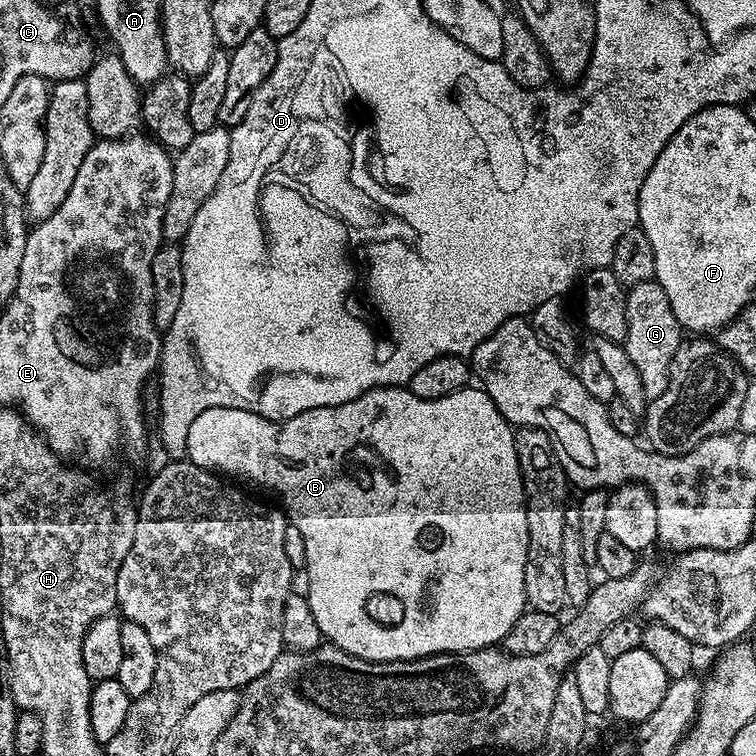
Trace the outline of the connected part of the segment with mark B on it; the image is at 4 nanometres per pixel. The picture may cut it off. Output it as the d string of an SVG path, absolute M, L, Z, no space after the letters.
M406 386L371 388L350 402L306 410L294 418L282 421L267 420L241 408L207 408L190 425L186 456L194 466L209 470L219 469L225 477L235 478L237 481L249 480L250 483L273 492L280 499L279 507L288 517L289 525L296 528L306 542L306 595L308 605L314 610L314 622L318 622L321 637L336 648L346 650L346 654L366 658L370 662L398 662L417 660L443 652L469 652L490 648L503 641L510 626L514 626L514 622L518 622L518 618L526 610L528 599L524 571L528 531L524 505L524 475L520 472L518 462L516 432L513 425L500 413L498 406L494 406L487 392L479 386L459 388L454 394L446 394L433 400L418 398L418 394L414 394Z

